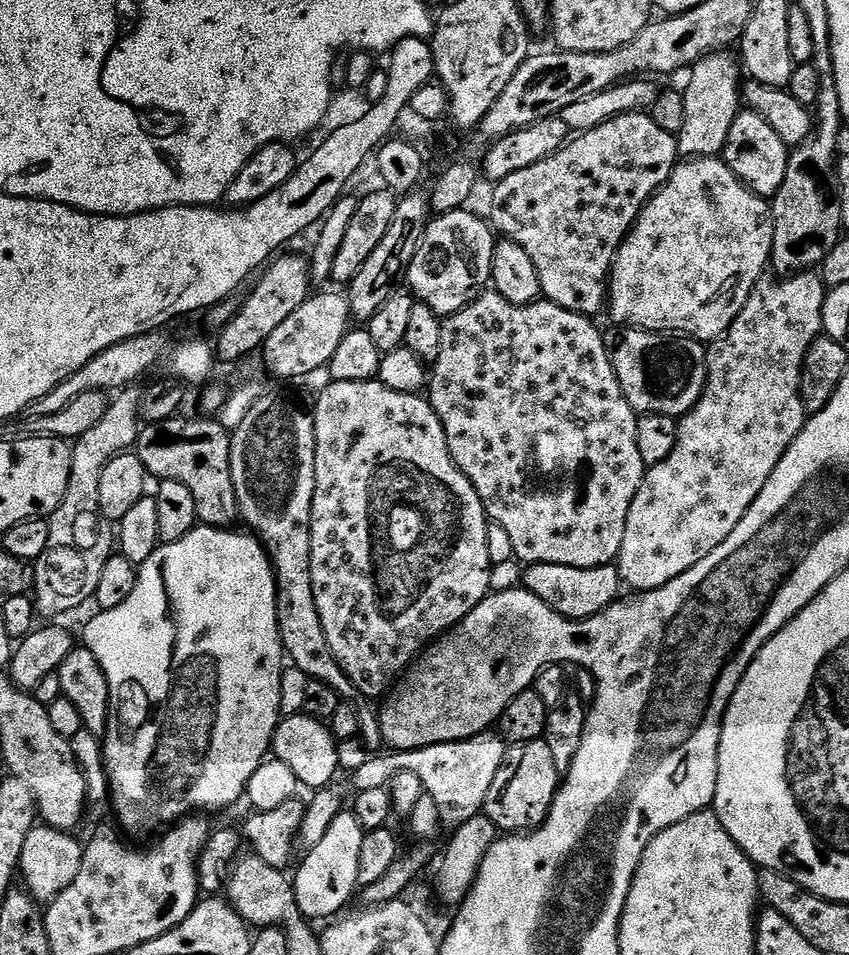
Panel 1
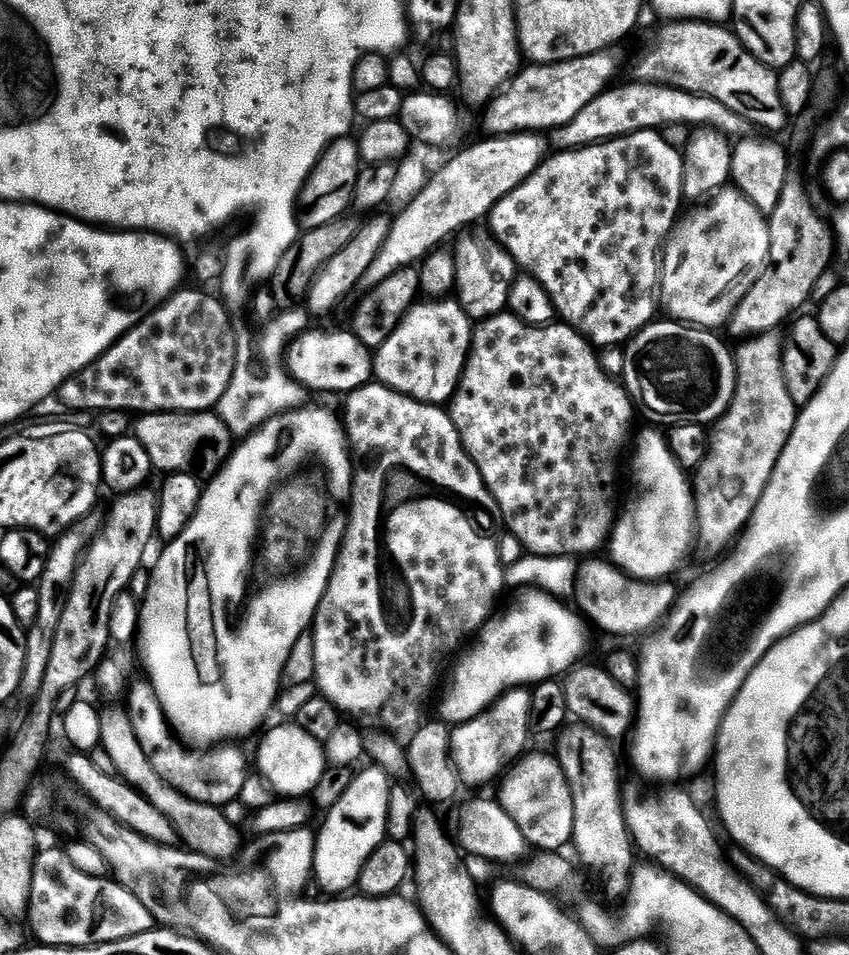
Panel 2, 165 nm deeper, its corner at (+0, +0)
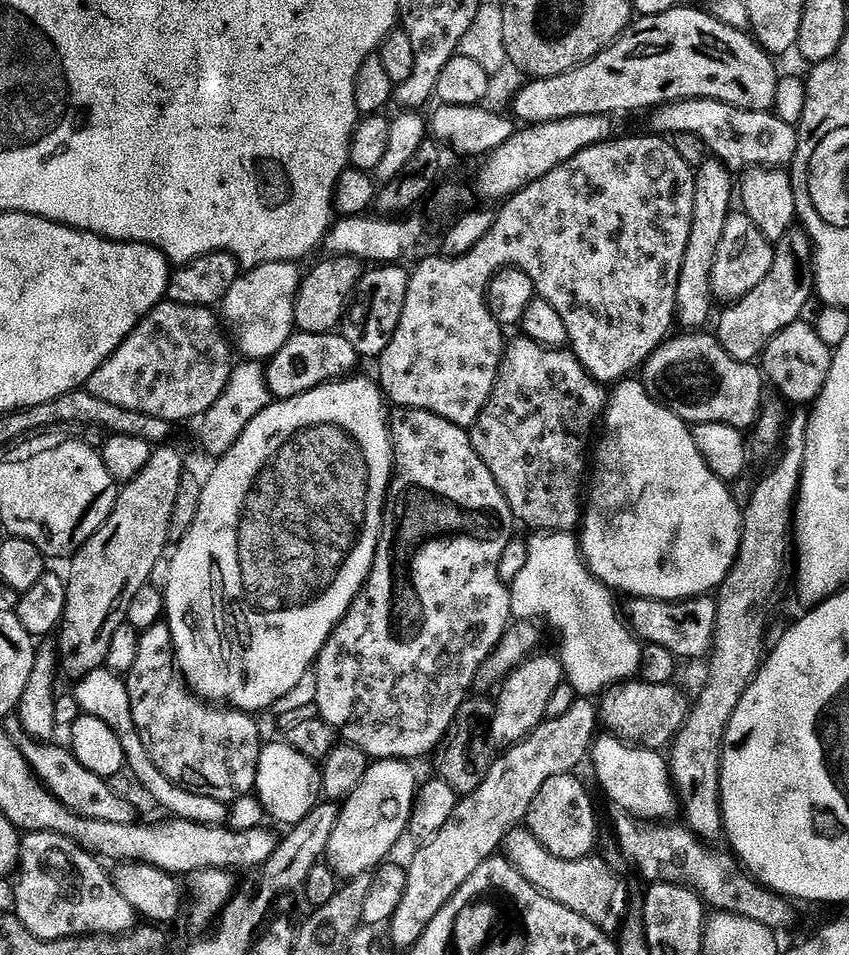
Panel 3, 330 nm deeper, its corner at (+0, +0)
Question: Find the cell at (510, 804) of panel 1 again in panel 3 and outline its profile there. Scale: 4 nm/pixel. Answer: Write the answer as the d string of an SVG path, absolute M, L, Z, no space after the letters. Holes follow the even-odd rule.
M572 774L549 777L533 798L526 819L528 831L538 838L540 845L550 854L567 860L593 855L592 847L596 844L596 808L583 782L575 778Z

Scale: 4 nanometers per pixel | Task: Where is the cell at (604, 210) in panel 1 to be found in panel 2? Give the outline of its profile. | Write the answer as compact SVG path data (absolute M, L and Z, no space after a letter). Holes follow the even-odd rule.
M653 130L630 132L616 139L577 147L575 150L560 150L555 154L549 155L520 188L516 189L507 199L503 199L495 205L490 213L493 228L491 231L494 233L495 239L500 241L500 245L511 254L517 265L527 275L534 277L548 291L552 305L556 308L557 317L563 323L575 328L589 344L597 349L612 348L615 344L627 345L632 337L640 333L641 328L648 327L657 319L656 308L658 312L662 253L664 245L667 244L669 236L672 235L673 228L681 219L680 200L685 199L684 157L681 149L670 146L670 143L659 131Z

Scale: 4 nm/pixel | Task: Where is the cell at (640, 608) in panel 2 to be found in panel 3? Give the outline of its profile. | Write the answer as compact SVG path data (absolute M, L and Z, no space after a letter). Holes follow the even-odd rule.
M711 595L687 600L629 599L627 623L645 645L665 647L677 661L700 660L711 653L716 629L716 602Z

